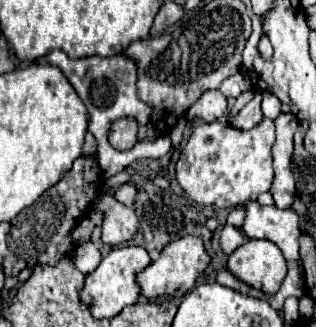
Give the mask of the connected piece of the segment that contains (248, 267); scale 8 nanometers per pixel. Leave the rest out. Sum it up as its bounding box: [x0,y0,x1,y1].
[227,240,287,296]

